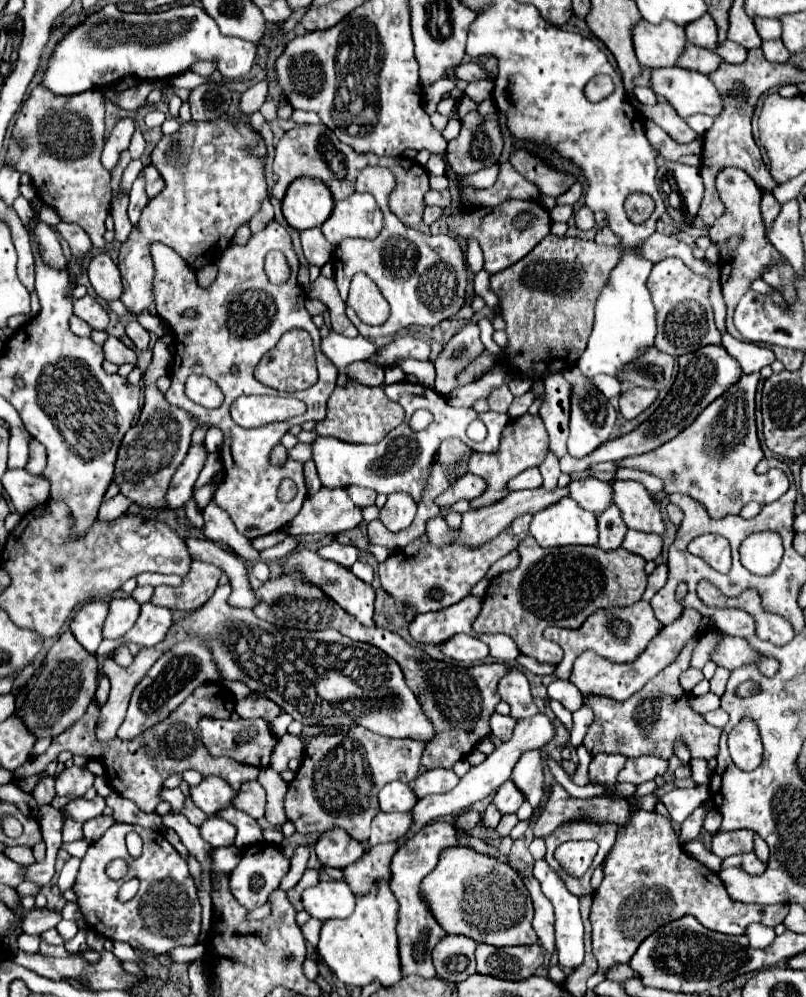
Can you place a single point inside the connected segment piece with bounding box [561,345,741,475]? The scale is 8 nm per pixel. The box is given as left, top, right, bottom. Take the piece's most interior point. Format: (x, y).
(704, 375)

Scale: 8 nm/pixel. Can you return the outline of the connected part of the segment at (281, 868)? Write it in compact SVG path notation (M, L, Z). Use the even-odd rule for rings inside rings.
M259 841L255 845L249 845L247 849L243 849L243 855L241 855L241 861L239 865L231 871L231 891L235 895L235 899L249 911L253 911L255 907L261 907L269 893L273 889L279 887L281 879L287 875L289 871L289 859L271 843L267 841Z

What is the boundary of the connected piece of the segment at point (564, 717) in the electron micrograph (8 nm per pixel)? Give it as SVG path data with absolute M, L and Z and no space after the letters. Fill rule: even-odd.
M551 701L551 709L553 709L555 717L561 719L563 725L565 725L567 729L571 729L571 713L569 713L569 711L559 703L559 701Z

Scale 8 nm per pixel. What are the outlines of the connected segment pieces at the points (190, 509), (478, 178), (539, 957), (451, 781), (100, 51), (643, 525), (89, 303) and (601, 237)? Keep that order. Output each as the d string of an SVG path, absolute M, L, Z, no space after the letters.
M193 488L193 492L192 492L192 496L190 498L190 500L186 503L185 508L186 508L186 515L187 517L189 517L189 520L191 521L191 523L193 523L193 525L195 525L195 527L197 527L198 529L200 529L203 525L204 525L204 519L203 516L200 512L197 505L194 501L194 494L195 494L195 488Z
M495 163L495 165L491 165L491 167L487 167L487 169L481 169L481 171L477 171L477 173L473 173L471 177L467 177L467 179L459 179L457 181L457 185L459 185L459 189L463 187L463 185L471 185L471 187L491 187L495 181L497 181L497 175L499 175L499 163Z
M479 943L475 951L477 973L493 975L499 979L521 981L537 973L545 963L541 945L517 945L517 947L493 947Z
M431 769L421 773L421 781L415 781L413 793L417 799L429 795L429 793L445 793L451 791L459 783L459 777L455 771L449 769Z
M107 3L101 11L91 13L89 17L85 17L85 21L71 27L69 33L57 43L57 47L53 49L49 57L41 85L45 89L51 89L51 93L55 95L75 95L87 89L117 85L127 75L141 81L163 81L167 77L175 77L179 73L189 71L199 61L213 61L217 71L223 75L223 79L235 81L245 77L251 71L255 53L257 53L257 47L253 43L243 41L239 37L221 35L217 23L199 5L193 5L193 3L179 5L159 13L123 13L113 3Z
M615 481L613 483L613 503L619 507L627 529L663 535L663 515L661 509L651 499L649 491L639 481Z
M83 297L79 301L73 301L73 311L97 331L105 331L109 323L107 309L101 303L97 303L95 297Z
M603 227L603 229L599 229L599 233L595 235L595 243L599 243L599 245L617 245L619 239L613 235L613 231L611 231L609 227Z

